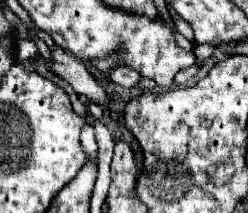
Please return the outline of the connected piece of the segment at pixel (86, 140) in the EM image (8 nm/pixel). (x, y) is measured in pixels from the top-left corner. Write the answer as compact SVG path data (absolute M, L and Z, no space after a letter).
M84 126L82 128L82 134L80 134L80 144L86 152L86 156L96 156L96 140L94 140L94 130L90 126Z

